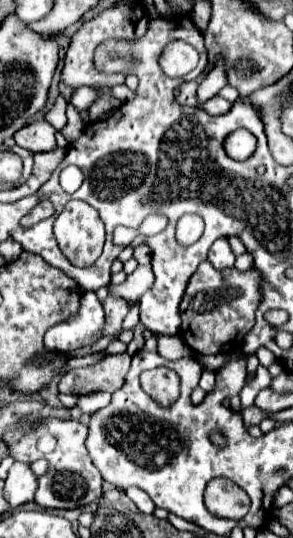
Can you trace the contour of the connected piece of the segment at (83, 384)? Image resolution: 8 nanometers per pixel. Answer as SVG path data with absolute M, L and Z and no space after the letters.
M128 352L114 354L94 366L74 368L74 370L66 372L62 376L58 388L62 394L78 394L78 396L100 392L100 390L116 392L122 388L128 370L130 370L130 354Z

